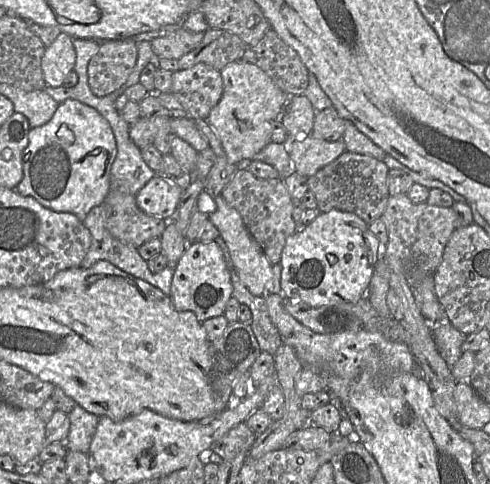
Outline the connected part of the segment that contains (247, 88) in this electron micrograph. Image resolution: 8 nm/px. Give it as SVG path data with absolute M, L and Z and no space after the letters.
M235 61L220 72L223 95L206 120L218 136L228 162L238 164L244 159L253 159L255 154L271 142L273 123L280 120L290 96L256 65Z

